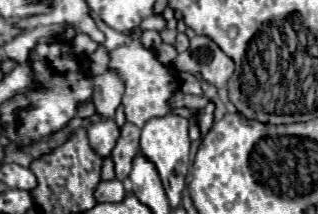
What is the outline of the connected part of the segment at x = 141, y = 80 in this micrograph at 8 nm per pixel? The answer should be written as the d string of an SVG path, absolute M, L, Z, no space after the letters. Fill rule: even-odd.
M133 31L131 33L131 43L129 45L119 45L115 49L109 51L109 69L115 71L121 81L125 83L125 95L123 95L123 111L129 123L143 127L149 119L153 117L165 117L169 113L173 115L181 115L185 119L189 119L189 123L193 123L193 111L189 111L189 107L169 107L169 99L179 93L179 83L175 79L175 69L169 65L163 65L155 51L147 49L141 43L141 31Z

